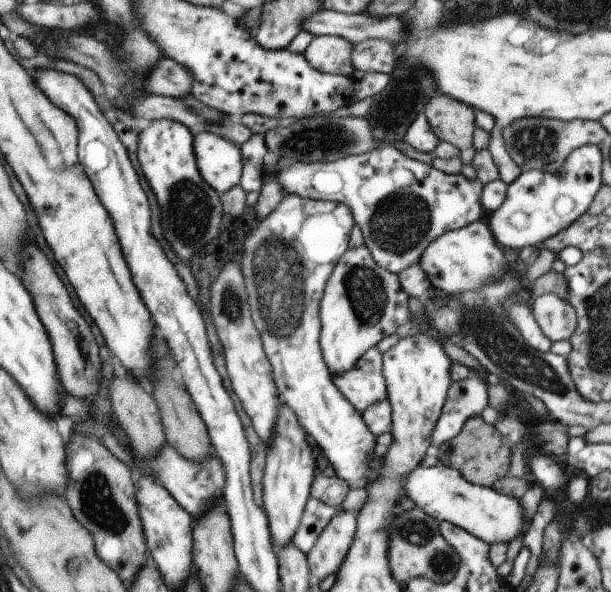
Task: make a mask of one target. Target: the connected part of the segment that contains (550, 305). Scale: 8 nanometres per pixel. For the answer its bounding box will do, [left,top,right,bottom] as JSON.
[529,294,576,341]

